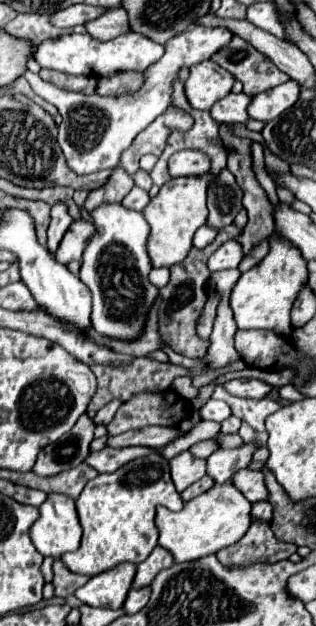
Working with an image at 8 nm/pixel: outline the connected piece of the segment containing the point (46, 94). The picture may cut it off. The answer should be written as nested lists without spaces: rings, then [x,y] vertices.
[[[194,26],[192,30],[178,34],[164,48],[164,56],[154,62],[142,74],[142,86],[136,92],[122,92],[118,96],[86,96],[82,92],[68,92],[44,82],[38,74],[26,70],[24,76],[30,82],[32,90],[44,100],[52,102],[60,116],[62,124],[58,126],[58,144],[66,156],[67,165],[76,174],[92,174],[98,170],[114,168],[120,162],[120,154],[132,144],[136,134],[144,130],[150,122],[154,122],[170,104],[172,86],[178,80],[178,72],[182,68],[192,68],[204,60],[210,60],[222,46],[226,46],[232,38],[232,32],[224,26]]]

